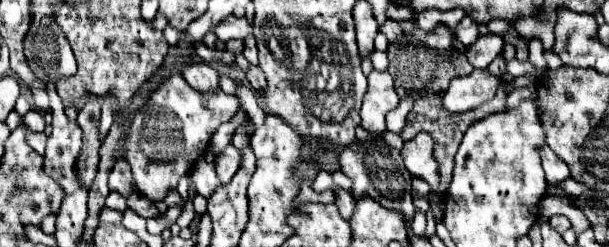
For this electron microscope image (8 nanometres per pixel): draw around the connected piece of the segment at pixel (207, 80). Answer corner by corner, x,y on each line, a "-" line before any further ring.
191,63
183,69
185,81
199,93
217,93
219,87
219,73
207,63

